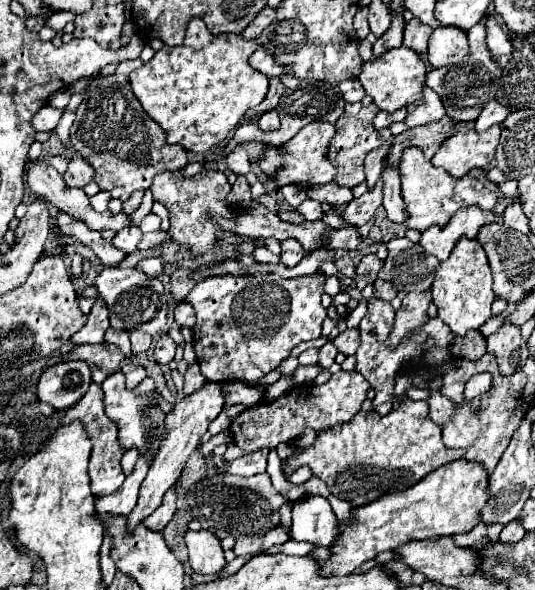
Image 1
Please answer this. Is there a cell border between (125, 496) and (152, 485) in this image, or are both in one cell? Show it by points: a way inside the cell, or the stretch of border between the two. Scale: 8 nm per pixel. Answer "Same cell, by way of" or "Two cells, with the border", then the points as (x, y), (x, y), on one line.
Two cells, with the border (127, 517), (132, 512), (132, 509), (136, 506), (140, 485), (142, 484), (142, 481), (144, 481), (145, 476), (148, 474), (150, 465)

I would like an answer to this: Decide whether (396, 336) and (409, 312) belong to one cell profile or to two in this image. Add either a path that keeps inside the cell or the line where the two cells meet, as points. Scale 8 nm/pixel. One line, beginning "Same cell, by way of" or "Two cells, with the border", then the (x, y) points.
Same cell, by way of (402, 324)

